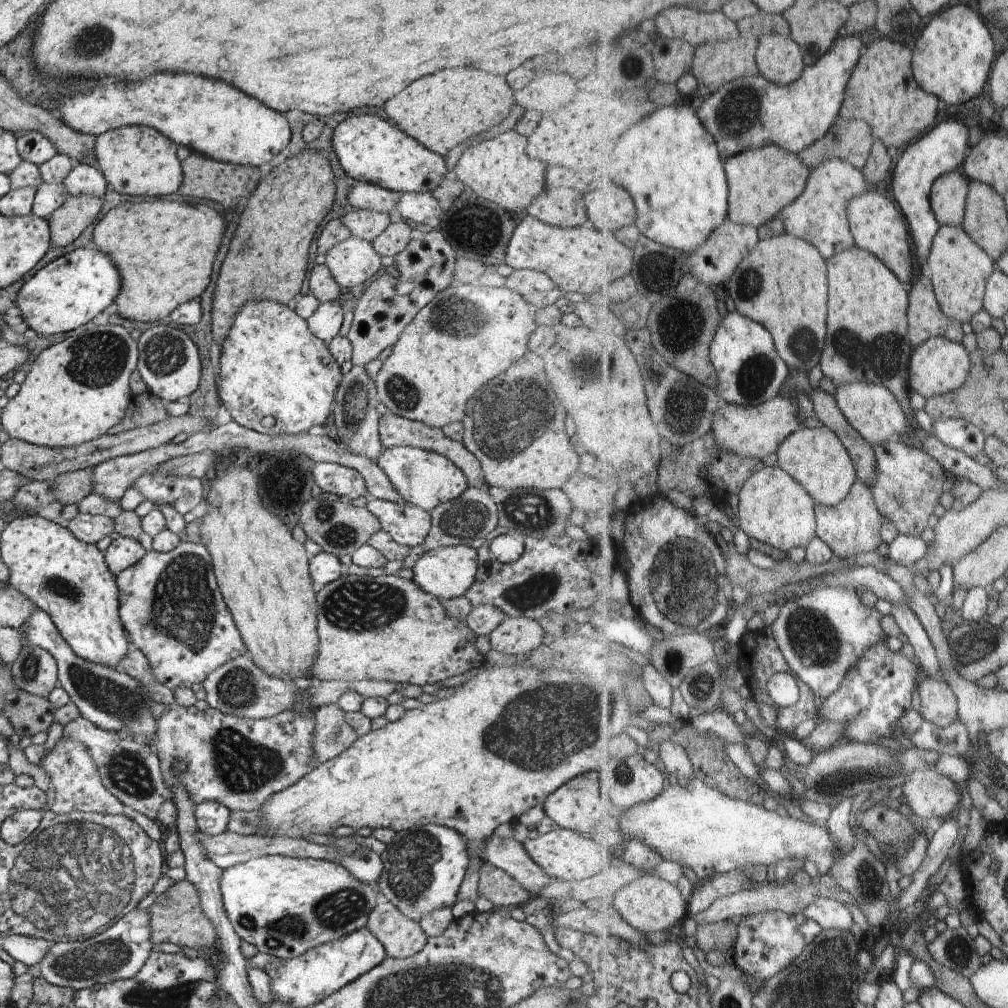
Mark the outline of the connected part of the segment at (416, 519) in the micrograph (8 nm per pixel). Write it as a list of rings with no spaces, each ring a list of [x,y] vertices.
[[[371,498],[366,506],[375,518],[378,518],[381,529],[399,544],[410,548],[425,542],[429,531],[431,530],[431,515],[418,506],[404,502],[390,502],[381,499]]]

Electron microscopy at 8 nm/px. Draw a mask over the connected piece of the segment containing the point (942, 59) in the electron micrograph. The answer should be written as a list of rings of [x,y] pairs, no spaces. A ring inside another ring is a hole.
[[[962,4],[934,16],[934,21],[916,42],[914,68],[921,86],[950,104],[966,104],[984,92],[999,60],[998,46],[988,21],[972,6]]]

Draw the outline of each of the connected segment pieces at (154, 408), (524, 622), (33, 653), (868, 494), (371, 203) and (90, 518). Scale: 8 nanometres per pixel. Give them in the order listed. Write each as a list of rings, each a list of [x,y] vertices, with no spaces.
[[[148,390],[133,395],[123,420],[112,426],[107,434],[116,435],[164,421],[169,416],[166,411],[166,403]]]
[[[507,617],[490,634],[492,649],[525,661],[542,643],[545,631],[538,620],[527,617]]]
[[[24,646],[10,670],[14,686],[41,698],[48,698],[59,685],[54,656],[38,646]]]
[[[859,480],[854,486],[850,497],[839,506],[818,504],[817,514],[819,517],[819,537],[830,546],[838,555],[838,558],[848,559],[866,552],[878,551],[884,544],[884,517],[879,508],[876,496],[870,485]]]
[[[373,183],[356,184],[348,192],[348,203],[354,209],[373,209],[395,214],[401,193],[383,189]]]
[[[79,513],[72,520],[65,522],[67,530],[84,543],[97,544],[102,538],[115,531],[114,519],[103,515]]]

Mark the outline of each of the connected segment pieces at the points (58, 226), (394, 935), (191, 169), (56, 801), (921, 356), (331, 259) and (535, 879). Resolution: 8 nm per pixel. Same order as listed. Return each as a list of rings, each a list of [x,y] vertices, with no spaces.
[[[86,194],[70,196],[47,220],[51,243],[56,247],[65,247],[74,242],[98,218],[102,206],[102,197]]]
[[[383,899],[368,916],[366,928],[391,958],[412,957],[422,951],[428,941],[418,921],[406,918],[398,908]]]
[[[196,151],[182,160],[183,182],[177,194],[180,196],[190,196],[190,198],[200,198],[202,200],[212,200],[224,206],[224,208],[234,208],[240,198],[250,194],[260,180],[260,170],[250,165],[234,165],[224,163],[204,157]]]
[[[63,736],[57,744],[54,744],[52,752],[42,758],[40,768],[50,776],[51,786],[45,792],[47,808],[50,812],[60,815],[76,811],[108,815],[123,814],[124,805],[102,784],[98,766],[96,766],[96,762],[92,761],[90,752],[88,752],[86,746],[82,745],[82,742],[76,742],[72,738]]]
[[[933,337],[929,342],[918,348],[916,354],[913,356],[913,368],[911,369],[913,373],[912,389],[926,398],[949,394],[950,392],[963,388],[969,382],[974,366],[973,354],[968,352],[966,344],[955,342],[947,337]]]
[[[354,236],[336,244],[325,255],[328,271],[336,283],[346,289],[363,285],[383,266],[374,246]]]
[[[495,834],[487,840],[482,861],[504,870],[516,883],[533,897],[551,881],[546,872],[539,868],[525,852],[522,842],[501,838]]]

